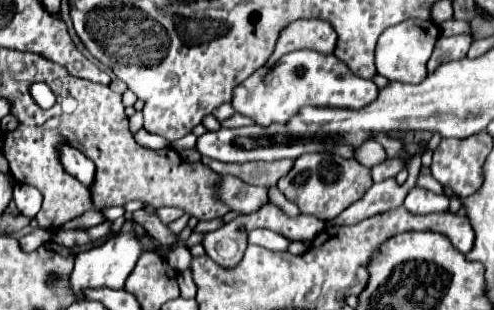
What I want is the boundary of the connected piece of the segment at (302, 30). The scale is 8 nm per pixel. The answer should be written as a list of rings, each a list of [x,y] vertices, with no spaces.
[[[297,20],[291,22],[281,31],[281,38],[277,42],[277,48],[273,56],[264,66],[271,68],[283,54],[309,48],[321,54],[331,54],[337,46],[337,34],[325,20]]]

